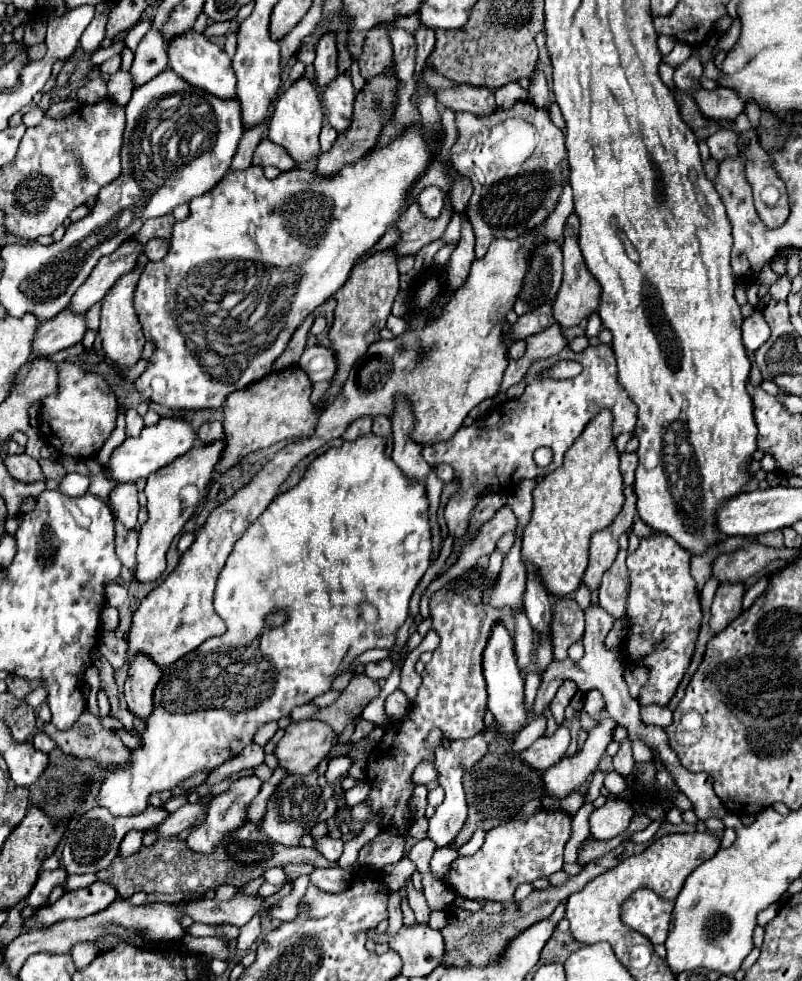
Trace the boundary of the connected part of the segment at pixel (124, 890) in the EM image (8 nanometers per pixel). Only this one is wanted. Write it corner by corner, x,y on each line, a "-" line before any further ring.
246,822
238,832
224,838
214,854
204,856
192,852
186,842
178,842
176,838
160,838
150,848
142,848
138,854
130,858
116,858
108,868
96,872
96,880
112,882
120,898
130,898
136,892
164,892
164,894
196,894
202,896
208,888
218,888
222,884
244,886
254,878
262,876
268,868
284,868
286,864
312,864
314,868
328,868
328,862
314,848
288,848
272,842
264,832
260,832
252,822

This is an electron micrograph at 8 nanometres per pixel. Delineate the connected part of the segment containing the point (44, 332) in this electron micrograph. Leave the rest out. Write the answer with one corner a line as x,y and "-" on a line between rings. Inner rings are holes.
66,308
52,320
42,322
34,338
34,354
52,356
64,348
72,348
82,342
86,332
86,314
76,314

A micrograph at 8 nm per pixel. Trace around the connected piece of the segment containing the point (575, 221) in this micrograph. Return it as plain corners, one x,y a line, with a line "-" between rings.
575,213
568,216
566,226
564,226
564,240
562,240
562,252
564,252
564,278
562,278
562,286
558,290
556,302
554,302
554,320
564,326
576,326
580,324
582,318
588,318
592,312
598,310
600,304
600,284
596,282
596,278
590,274
590,270
584,264
580,246
578,246
578,225
580,224
579,218

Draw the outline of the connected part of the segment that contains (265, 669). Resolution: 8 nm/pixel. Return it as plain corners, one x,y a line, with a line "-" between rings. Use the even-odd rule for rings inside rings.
378,436
360,438
360,440
354,440
354,442
344,442
340,448
330,448
328,452
318,456
308,466
308,472
304,474
304,478
294,488
286,490
284,494
278,494
270,502
270,506
264,510
264,514
260,514
260,518
256,518
256,522
236,542
232,554
228,556
228,562
226,562
226,566
220,574
216,594
214,594
214,608
216,608
218,616
224,618
224,622
228,624
226,634
216,636
216,638
208,638
200,648
192,650
188,656
176,660
172,666
168,666
164,670
156,690
154,690
152,714
144,720
146,726
138,734
138,738
142,740
142,748
138,748
130,754
132,762
126,768
124,766
108,766
106,772
100,772
100,790
98,790
98,796
96,796
96,802
98,802
100,808
110,810
114,816
138,816
138,814
142,814
148,808
148,798
152,794
160,794
160,792
166,792
166,790
170,790
170,792
178,790
178,788
182,788
184,780
188,780
190,776
194,776
200,770
212,772
220,764
224,764
224,762
232,760
234,756
238,756
244,750
244,746
252,744
254,734
260,726
264,726
266,722
272,722
272,720
280,720
282,716
288,716
292,712
292,708
302,706
302,704
310,704
316,696
326,694
332,688
334,678
338,674
342,674
366,650
372,650
372,648
390,650
394,646
396,632
408,616
410,596
412,596
414,588
418,586
420,578
424,576
424,572
430,566
432,540
430,540
428,498
426,498
424,484
408,482
408,478
404,478
400,468
396,468
396,464
392,462
390,456
386,456
384,450
386,450
384,440
378,438
-
362,604
372,604
378,610
378,620
374,624
368,624
362,618
362,612
360,612
-
272,612
282,612
286,616
286,622
278,628
268,628
266,618

